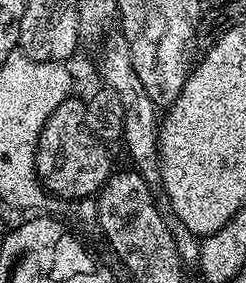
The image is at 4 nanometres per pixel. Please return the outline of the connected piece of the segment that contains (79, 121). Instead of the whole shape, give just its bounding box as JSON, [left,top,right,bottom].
[36,97,112,201]

